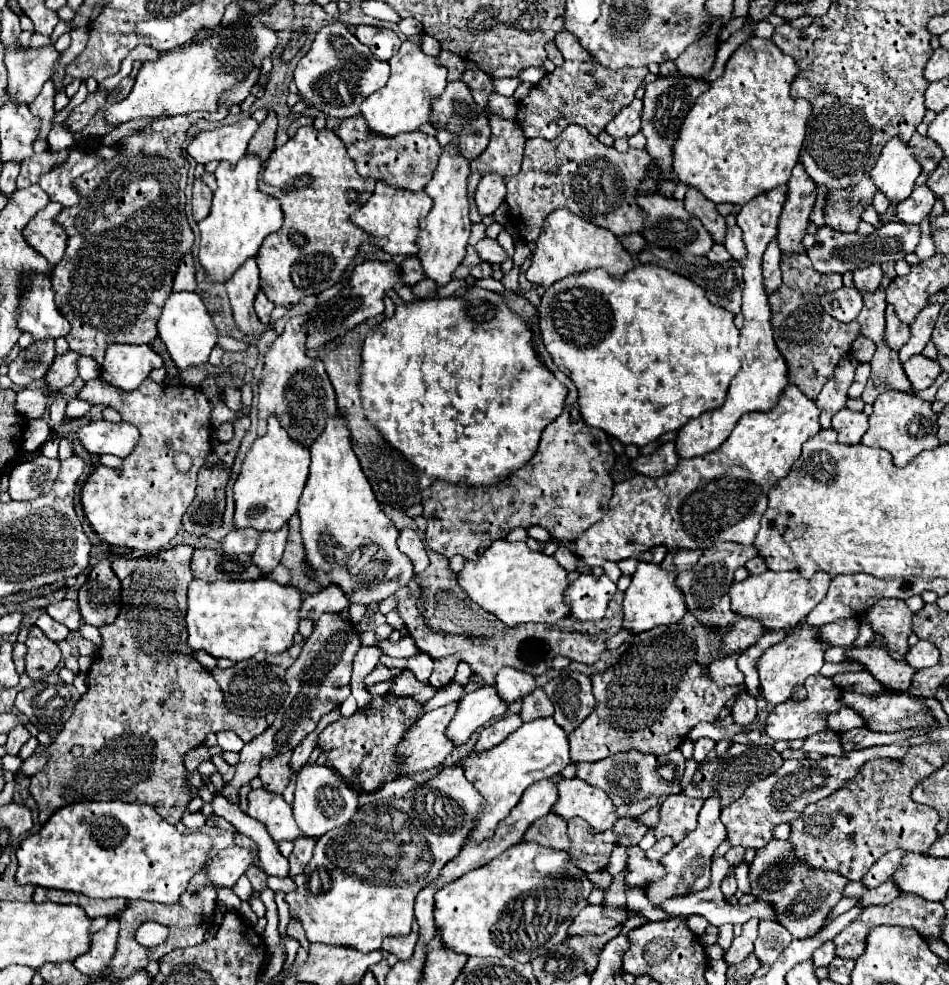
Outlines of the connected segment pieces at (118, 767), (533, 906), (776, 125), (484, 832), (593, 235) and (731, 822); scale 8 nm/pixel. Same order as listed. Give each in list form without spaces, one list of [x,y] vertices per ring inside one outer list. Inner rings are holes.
[[[180,544],[176,548],[170,548],[170,550],[164,550],[164,552],[158,552],[158,554],[148,554],[148,556],[140,556],[140,558],[134,558],[134,560],[124,560],[124,558],[118,558],[112,562],[112,570],[116,572],[116,576],[122,580],[122,610],[116,618],[116,624],[106,624],[104,628],[100,628],[100,634],[104,638],[104,648],[98,650],[90,670],[88,670],[88,692],[76,702],[76,708],[70,716],[70,720],[64,724],[64,728],[56,734],[56,738],[52,738],[52,742],[48,746],[44,744],[38,744],[38,748],[34,750],[36,754],[48,754],[48,762],[46,766],[36,772],[32,778],[30,778],[30,794],[34,796],[34,800],[38,802],[38,808],[40,808],[40,824],[46,824],[48,818],[68,806],[68,804],[74,804],[74,802],[90,802],[90,800],[122,800],[122,802],[144,802],[144,804],[152,804],[156,808],[156,812],[168,820],[170,824],[178,824],[182,820],[182,814],[186,810],[186,804],[190,802],[190,794],[184,792],[184,782],[186,782],[186,776],[188,776],[188,770],[184,768],[184,756],[190,748],[198,746],[204,742],[206,734],[210,732],[222,732],[222,730],[232,730],[236,732],[244,742],[250,742],[254,736],[262,734],[268,724],[266,724],[266,718],[240,718],[236,716],[234,712],[228,712],[226,704],[224,704],[224,694],[220,692],[220,686],[216,684],[216,680],[212,678],[212,674],[192,656],[192,648],[188,648],[186,644],[186,622],[184,622],[184,616],[186,616],[186,586],[188,582],[194,578],[192,576],[192,568],[190,568],[190,562],[192,562],[192,552],[194,548],[188,546],[188,544]],[[72,746],[82,746],[84,748],[84,754],[80,758],[72,756]]]
[[[518,842],[486,866],[472,870],[436,892],[434,918],[436,928],[442,932],[442,942],[466,956],[510,956],[518,962],[530,962],[548,948],[562,944],[568,936],[568,926],[574,916],[588,906],[588,894],[594,884],[586,872],[568,856],[568,852],[556,852],[554,848],[536,846],[532,842]]]
[[[752,36],[740,44],[730,56],[724,76],[710,82],[710,90],[698,96],[696,104],[682,122],[678,140],[674,144],[676,176],[684,184],[698,188],[714,204],[746,204],[752,198],[786,184],[800,158],[800,144],[804,142],[806,122],[812,114],[808,100],[790,96],[790,84],[796,78],[796,72],[800,72],[796,60],[784,54],[776,44],[772,44],[772,40]]]
[[[552,716],[522,724],[520,730],[512,732],[496,748],[466,758],[462,764],[464,774],[476,786],[476,790],[486,798],[486,808],[478,820],[478,826],[468,836],[468,842],[482,842],[484,838],[490,838],[498,822],[510,814],[510,810],[520,802],[524,790],[530,784],[548,780],[550,776],[562,772],[570,762],[572,760],[568,756],[568,734],[564,732],[564,728],[554,724]]]
[[[560,208],[554,210],[544,222],[540,238],[536,240],[536,250],[532,252],[532,264],[526,270],[526,278],[532,284],[542,284],[548,288],[570,274],[580,274],[592,268],[602,268],[612,276],[624,276],[624,272],[632,266],[636,266],[636,260],[628,254],[618,236],[588,220],[582,220],[574,212]]]
[[[896,742],[890,746],[872,746],[872,748],[862,748],[862,750],[852,750],[846,756],[826,756],[824,760],[786,760],[780,770],[770,774],[764,780],[756,780],[746,788],[746,792],[726,806],[722,810],[722,824],[726,826],[728,832],[728,842],[732,846],[742,846],[742,848],[762,848],[770,838],[772,838],[772,828],[782,822],[792,822],[800,816],[800,812],[806,808],[810,802],[818,802],[824,796],[830,796],[836,792],[836,788],[842,788],[846,780],[856,776],[860,766],[868,760],[874,758],[902,758],[908,752],[910,744],[908,742]]]

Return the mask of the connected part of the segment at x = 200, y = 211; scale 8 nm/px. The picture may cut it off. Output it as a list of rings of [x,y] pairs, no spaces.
[[[202,178],[194,180],[194,192],[192,192],[192,212],[194,212],[194,220],[200,222],[210,214],[210,206],[212,206],[212,190],[204,184]]]

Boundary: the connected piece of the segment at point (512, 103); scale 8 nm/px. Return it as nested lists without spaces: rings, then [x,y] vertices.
[[[492,92],[488,96],[488,112],[496,112],[496,116],[504,116],[504,120],[514,120],[516,118],[516,112],[518,112],[518,102],[514,96],[506,98],[506,96],[500,96],[496,92]]]

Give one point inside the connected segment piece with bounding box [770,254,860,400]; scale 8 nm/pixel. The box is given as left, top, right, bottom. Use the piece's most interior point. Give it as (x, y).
(812, 342)

